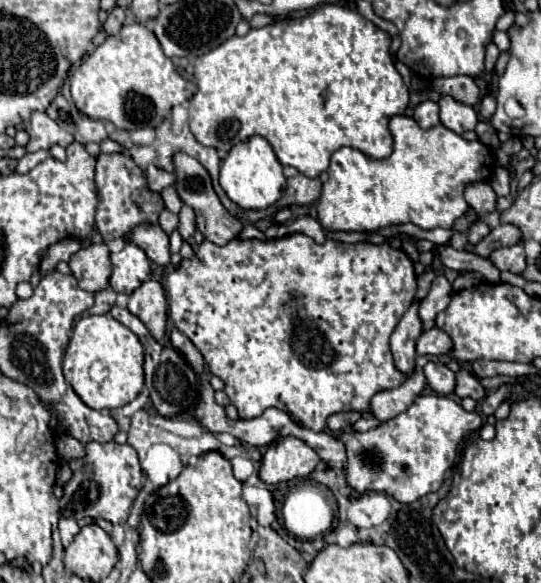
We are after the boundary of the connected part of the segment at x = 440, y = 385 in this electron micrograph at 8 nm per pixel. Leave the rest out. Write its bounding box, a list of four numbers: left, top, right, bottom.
[424,360,456,394]

